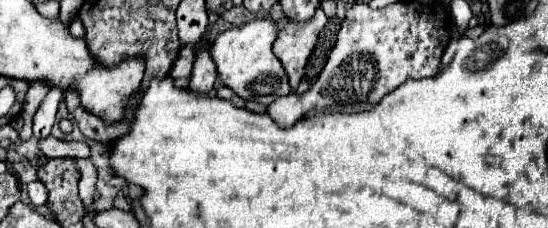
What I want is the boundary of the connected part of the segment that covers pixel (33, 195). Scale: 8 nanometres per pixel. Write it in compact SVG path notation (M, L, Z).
M40 180L30 182L28 184L28 196L30 196L30 202L34 206L44 206L48 202L48 190L46 190L44 182L40 182Z

